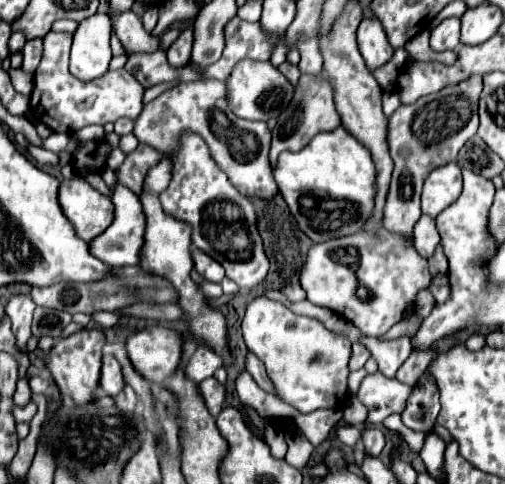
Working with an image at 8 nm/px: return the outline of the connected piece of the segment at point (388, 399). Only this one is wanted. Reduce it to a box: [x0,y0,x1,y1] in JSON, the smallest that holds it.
[357,372,415,424]

